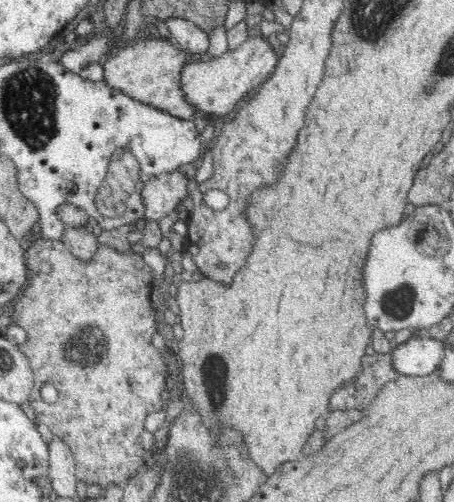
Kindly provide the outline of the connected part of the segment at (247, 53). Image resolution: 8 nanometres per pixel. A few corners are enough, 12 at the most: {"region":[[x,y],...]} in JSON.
{"region":[[266,36],[182,67],[196,113],[220,122],[274,73]]}

